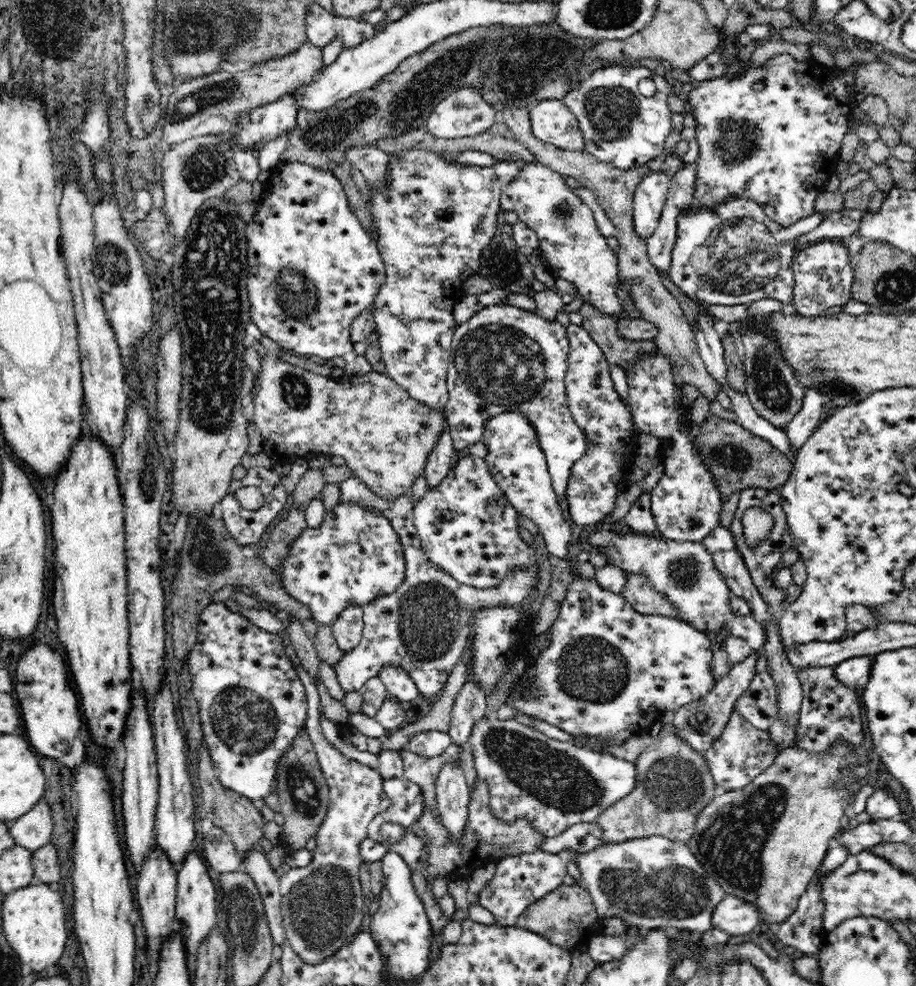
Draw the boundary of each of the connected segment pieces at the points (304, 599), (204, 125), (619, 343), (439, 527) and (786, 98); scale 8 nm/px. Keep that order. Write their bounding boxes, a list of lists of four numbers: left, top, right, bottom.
[[272,500,405,626],[163,42,322,146],[579,305,656,372],[413,455,536,588],[682,32,856,228]]

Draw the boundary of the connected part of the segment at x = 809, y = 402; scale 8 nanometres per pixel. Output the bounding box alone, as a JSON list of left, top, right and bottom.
[783,387,826,460]

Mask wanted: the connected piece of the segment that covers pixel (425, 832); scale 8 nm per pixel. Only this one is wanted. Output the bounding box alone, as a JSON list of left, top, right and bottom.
[408,778,545,883]

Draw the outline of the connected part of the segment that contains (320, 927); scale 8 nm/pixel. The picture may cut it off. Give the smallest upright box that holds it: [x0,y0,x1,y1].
[237,608,391,964]

